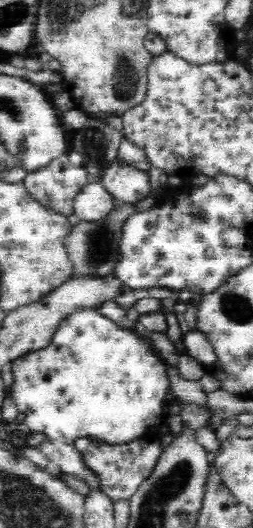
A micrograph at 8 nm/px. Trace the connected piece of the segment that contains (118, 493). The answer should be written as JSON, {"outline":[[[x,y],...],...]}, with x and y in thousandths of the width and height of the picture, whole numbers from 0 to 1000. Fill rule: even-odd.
{"outline":[[[344,828],[300,831],[296,845],[324,864],[336,888],[383,907],[383,928],[447,951],[514,945],[545,920],[593,903],[644,847],[625,833],[545,831],[494,841],[411,841]]]}

